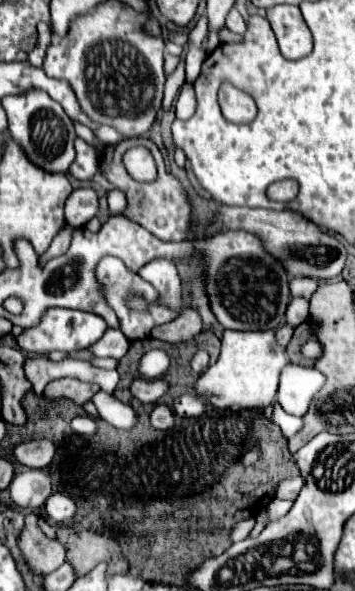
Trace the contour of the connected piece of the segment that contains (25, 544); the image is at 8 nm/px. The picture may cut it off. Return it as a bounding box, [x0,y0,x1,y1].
[19,515,65,573]

